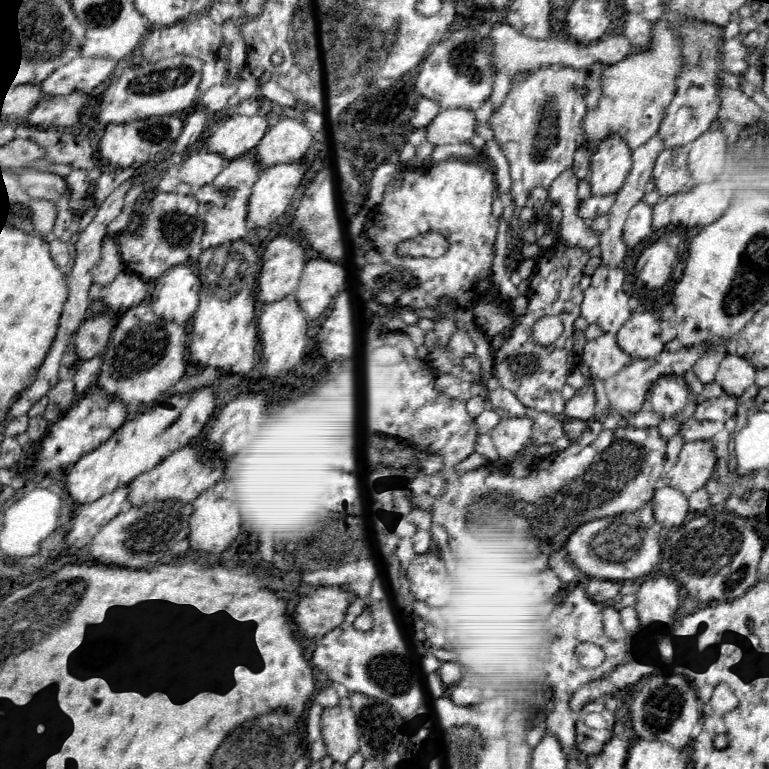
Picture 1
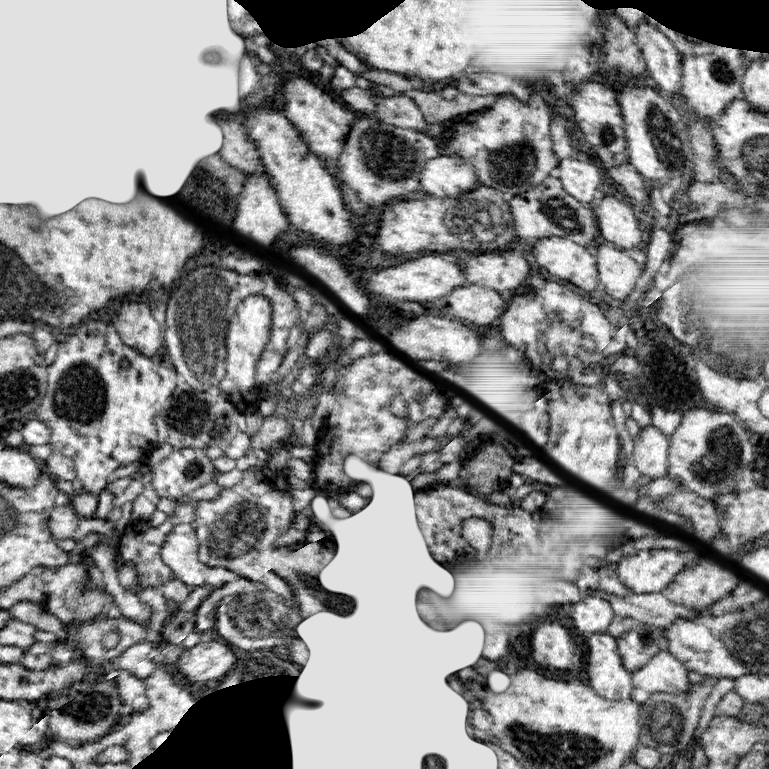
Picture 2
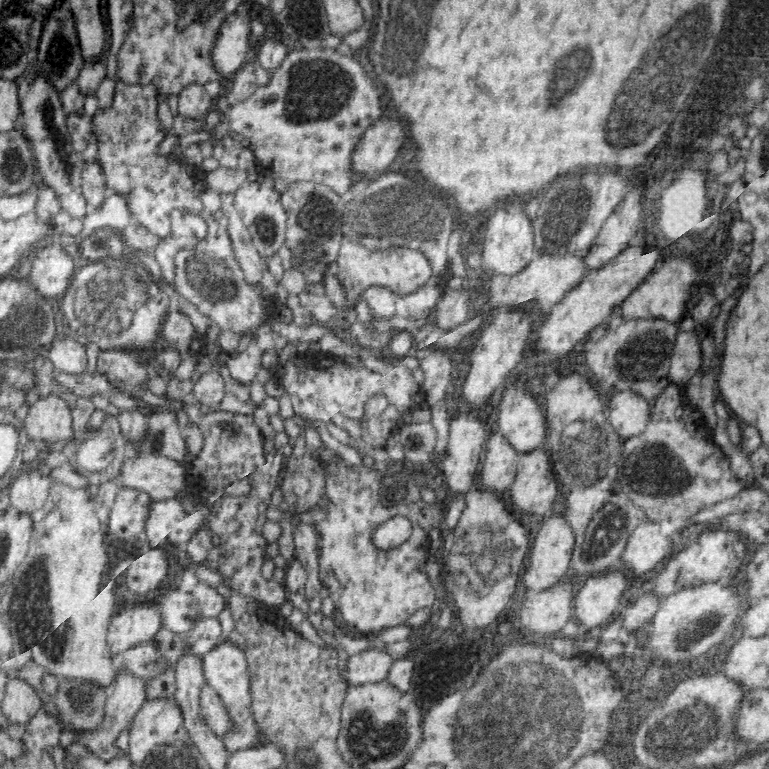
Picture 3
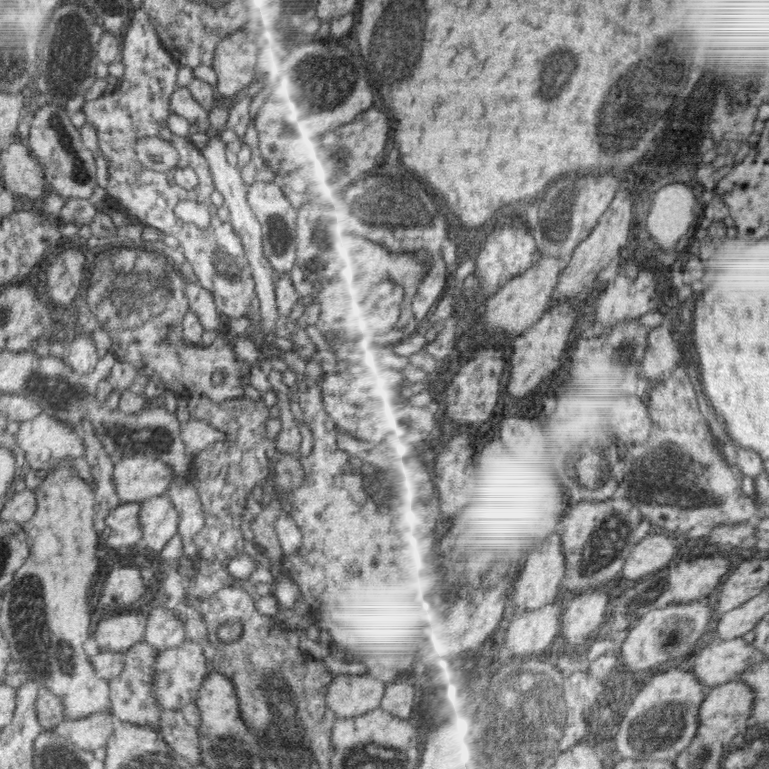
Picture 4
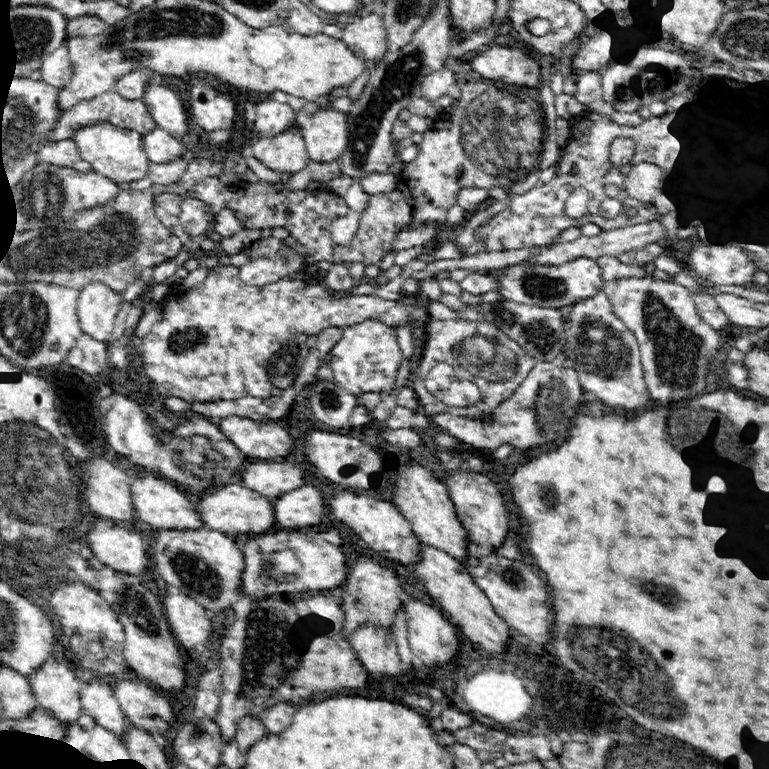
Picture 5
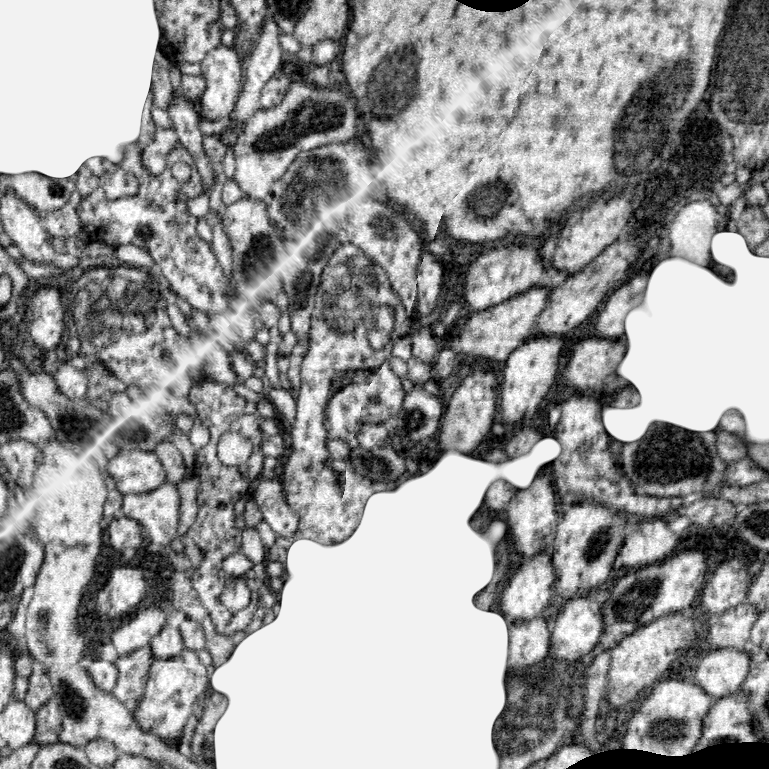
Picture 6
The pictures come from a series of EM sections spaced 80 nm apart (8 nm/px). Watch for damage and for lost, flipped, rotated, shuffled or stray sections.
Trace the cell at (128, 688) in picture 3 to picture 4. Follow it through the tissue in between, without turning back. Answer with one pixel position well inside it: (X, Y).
(92, 733)

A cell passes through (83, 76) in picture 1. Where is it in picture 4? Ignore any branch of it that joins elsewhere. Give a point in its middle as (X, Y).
(736, 623)

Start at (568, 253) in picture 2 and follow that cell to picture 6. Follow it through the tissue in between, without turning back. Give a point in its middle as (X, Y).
(531, 587)

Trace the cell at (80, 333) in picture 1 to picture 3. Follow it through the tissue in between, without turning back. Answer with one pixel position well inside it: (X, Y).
(688, 357)

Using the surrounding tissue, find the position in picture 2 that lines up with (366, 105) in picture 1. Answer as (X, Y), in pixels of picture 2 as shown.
(670, 355)

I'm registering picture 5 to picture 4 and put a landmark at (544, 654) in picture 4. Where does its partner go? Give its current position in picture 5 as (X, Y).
(96, 513)

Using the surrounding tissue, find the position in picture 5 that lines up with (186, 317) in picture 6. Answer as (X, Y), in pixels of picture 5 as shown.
(486, 206)

